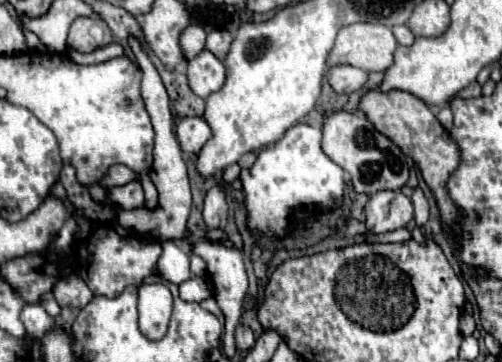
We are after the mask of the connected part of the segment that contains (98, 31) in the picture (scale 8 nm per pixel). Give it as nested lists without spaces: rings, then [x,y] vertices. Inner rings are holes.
[[[76,18],[70,26],[68,46],[78,52],[92,52],[112,42],[112,32],[102,18]]]

